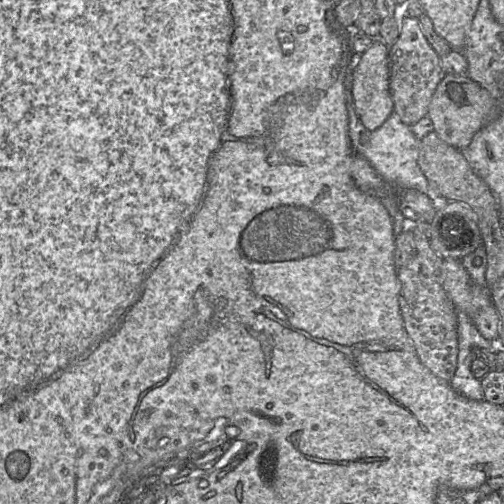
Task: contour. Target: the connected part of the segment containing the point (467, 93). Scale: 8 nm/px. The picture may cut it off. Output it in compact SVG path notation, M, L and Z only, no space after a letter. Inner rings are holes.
M446 73L434 90L427 116L431 119L434 131L441 140L455 148L462 149L468 146L473 136L494 120L498 113L498 102L489 91L467 75Z

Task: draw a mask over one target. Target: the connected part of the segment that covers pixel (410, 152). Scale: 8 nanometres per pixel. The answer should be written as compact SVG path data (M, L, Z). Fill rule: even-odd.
M353 71L348 75L345 99L348 112L348 135L355 153L365 157L392 189L396 191L415 189L421 193L427 193L431 187L417 163L419 139L393 112L378 128L374 130L365 128L354 108L352 81Z

